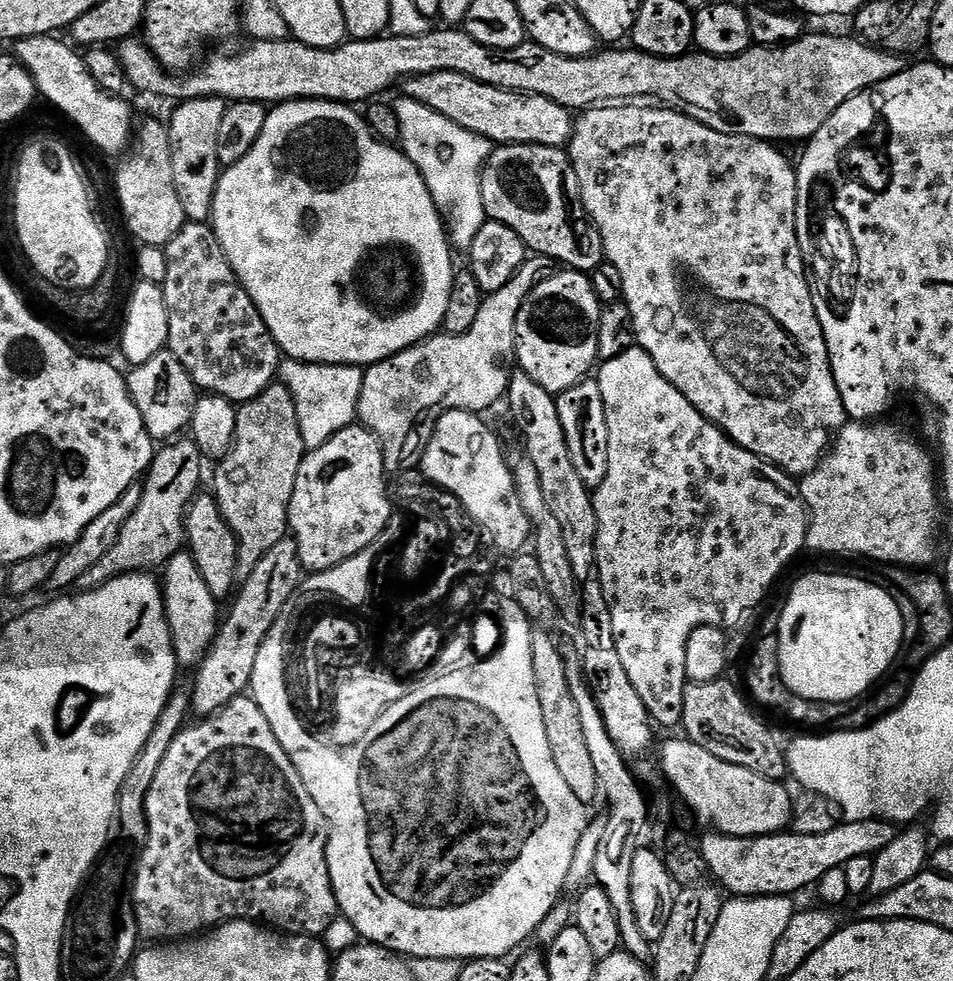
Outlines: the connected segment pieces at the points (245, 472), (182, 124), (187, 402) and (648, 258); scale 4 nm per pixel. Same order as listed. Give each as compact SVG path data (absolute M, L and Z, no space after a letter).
M274 382L256 399L252 399L237 409L235 418L236 437L228 455L215 465L216 481L211 491L222 510L222 518L232 527L238 546L237 573L241 577L251 574L254 566L262 562L266 550L278 546L280 540L289 535L288 511L290 498L294 498L294 482L298 482L298 470L304 461L304 439L302 426L298 426L298 412L293 395L283 382Z
M203 96L175 105L172 117L166 123L172 143L174 186L178 186L178 199L182 201L185 221L208 222L212 219L214 194L220 181L222 165L218 162L218 129L226 104L216 96Z
M170 351L159 352L150 362L135 365L127 373L128 392L134 398L138 410L142 414L142 422L146 422L146 430L152 435L153 441L168 442L179 437L180 432L192 423L194 406L198 399L196 384L186 374L186 366L174 358Z
M612 102L607 106L597 106L595 108L583 109L575 117L572 125L572 139L566 145L568 156L572 160L574 166L574 174L578 174L578 186L582 194L582 202L584 209L588 211L588 218L592 221L595 229L599 232L602 242L604 243L604 255L607 263L618 268L622 276L622 300L628 305L630 315L634 318L634 330L636 331L636 343L639 348L646 350L646 354L650 354L650 358L654 362L654 366L658 366L658 370L662 374L662 378L666 378L666 382L670 382L670 386L674 386L684 395L686 402L690 402L690 406L694 406L701 414L712 424L717 424L729 440L733 440L738 446L742 446L746 450L750 450L750 454L754 454L758 458L762 458L766 462L770 462L775 468L781 468L783 472L787 472L793 478L803 478L809 476L820 464L820 460L828 451L833 440L836 439L837 432L844 427L846 423L846 413L842 406L842 398L838 386L832 377L832 363L828 357L828 347L826 346L826 338L822 334L822 326L816 317L814 310L814 298L812 291L808 285L808 269L804 266L804 255L800 249L798 242L798 230L796 229L796 211L798 210L798 182L796 181L796 164L788 161L778 149L772 144L767 144L764 140L755 140L752 136L731 136L728 130L719 132L710 126L706 126L702 122L698 122L694 118L690 118L685 112L681 112L675 108L667 106L652 106L656 108L643 108L640 102Z

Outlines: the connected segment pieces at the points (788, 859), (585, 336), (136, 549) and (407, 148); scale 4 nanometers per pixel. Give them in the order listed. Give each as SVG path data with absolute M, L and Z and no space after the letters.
M850 820L837 823L834 830L817 836L797 836L795 834L777 834L775 836L721 836L708 834L698 849L705 858L705 866L711 879L725 893L736 898L755 898L757 896L787 896L792 892L800 892L803 888L811 889L826 874L826 870L843 868L850 858L862 858L863 856L875 857L890 842L894 842L898 835L897 825L882 820Z
M560 271L564 272L545 275L522 302L514 341L519 371L530 374L538 386L553 394L570 390L570 386L585 379L597 367L598 322L602 311L602 303L585 273Z
M180 438L165 443L161 448L164 449L161 452L159 449L153 455L152 464L143 477L138 510L134 510L134 514L130 514L126 520L126 526L122 526L118 542L110 546L109 552L95 564L94 570L84 575L82 584L85 589L101 588L119 576L148 574L153 571L151 568L163 569L169 558L185 547L184 518L192 501L201 491L202 457L191 438Z
M400 98L400 101L398 102L395 101L394 107L396 109L396 113L398 114L398 126L400 127L399 147L402 149L404 155L408 157L408 160L410 162L414 162L414 166L422 174L422 178L426 182L426 186L428 187L428 189L430 190L430 194L434 198L436 207L439 208L440 210L441 217L446 218L447 223L451 225L451 228L450 228L451 247L455 249L457 253L460 253L460 254L467 253L468 247L471 246L471 244L474 242L475 236L478 235L478 230L481 228L482 225L484 225L484 221L486 219L485 214L484 214L484 203L482 202L482 194L480 193L480 191L482 190L482 182L480 181L480 174L482 171L481 161L479 159L476 161L475 158L472 156L466 157L465 160L463 160L463 158L460 156L456 156L452 160L452 164L448 164L448 159L451 158L452 151L454 151L456 148L455 136L461 135L461 132L462 132L461 128L459 128L458 125L452 124L450 122L450 118L446 118L445 116L437 116L434 110L430 110L426 106L422 106L416 100L409 100L407 98Z

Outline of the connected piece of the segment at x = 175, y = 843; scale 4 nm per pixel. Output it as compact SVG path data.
M245 694L227 704L221 712L206 716L189 723L170 742L170 750L166 750L166 758L162 758L162 766L158 766L158 774L154 774L154 782L150 782L150 794L146 794L144 813L148 819L148 834L142 841L144 849L140 852L140 861L134 864L132 886L132 905L136 911L136 924L140 928L141 937L148 942L180 942L185 938L195 938L209 930L228 923L230 920L250 920L259 922L273 930L293 936L310 936L320 938L338 918L336 895L332 889L332 879L328 873L328 823L318 810L318 802L310 798L310 790L302 782L298 770L290 762L286 750L278 742L274 730L270 730L270 722L266 722L266 714L251 695Z

